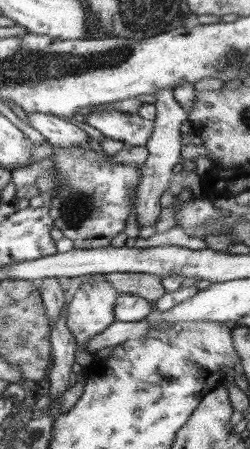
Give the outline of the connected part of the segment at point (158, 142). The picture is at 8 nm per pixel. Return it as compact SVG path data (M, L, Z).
M162 88L154 95L156 101L156 117L153 122L155 125L149 142L147 142L147 150L149 156L145 163L141 166L142 175L140 186L137 189L137 198L135 205L136 217L138 226L146 227L156 224L159 220L162 206L160 205L161 195L170 186L170 180L173 174L173 166L182 162L181 152L184 148L182 142L182 134L179 131L181 124L188 120L188 113L179 105L173 97L173 90L175 88Z

